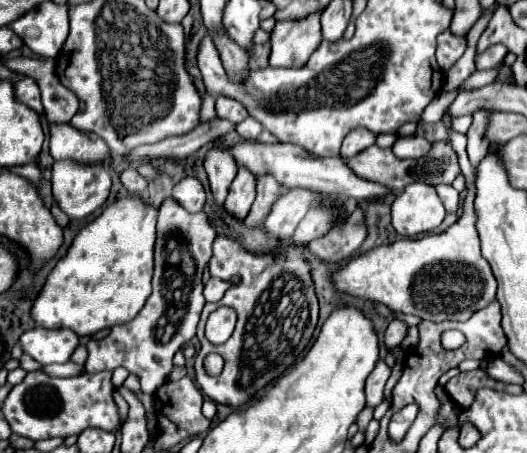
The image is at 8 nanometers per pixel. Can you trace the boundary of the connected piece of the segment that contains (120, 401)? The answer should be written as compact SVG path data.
M116 389L113 392L113 399L118 407L118 413L120 418L120 423L115 430L120 430L127 417L129 406L127 402L124 400L124 398L121 396L121 394L118 392L118 390Z

